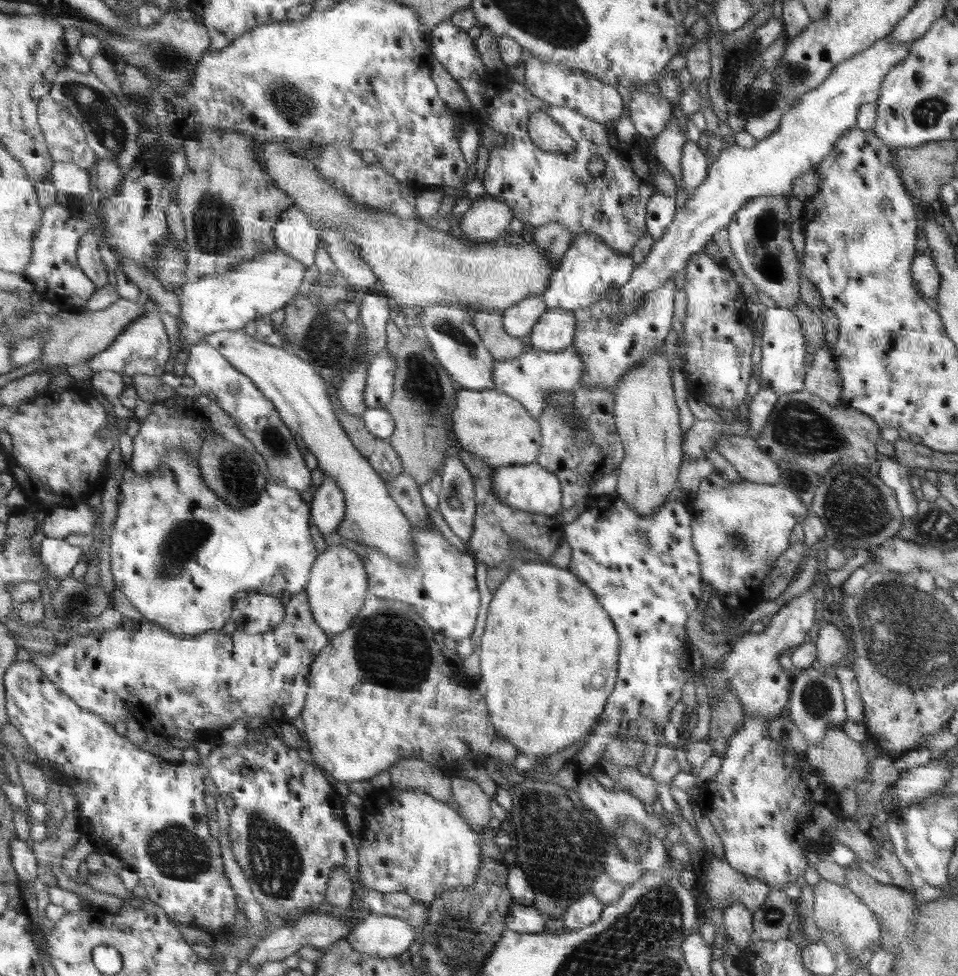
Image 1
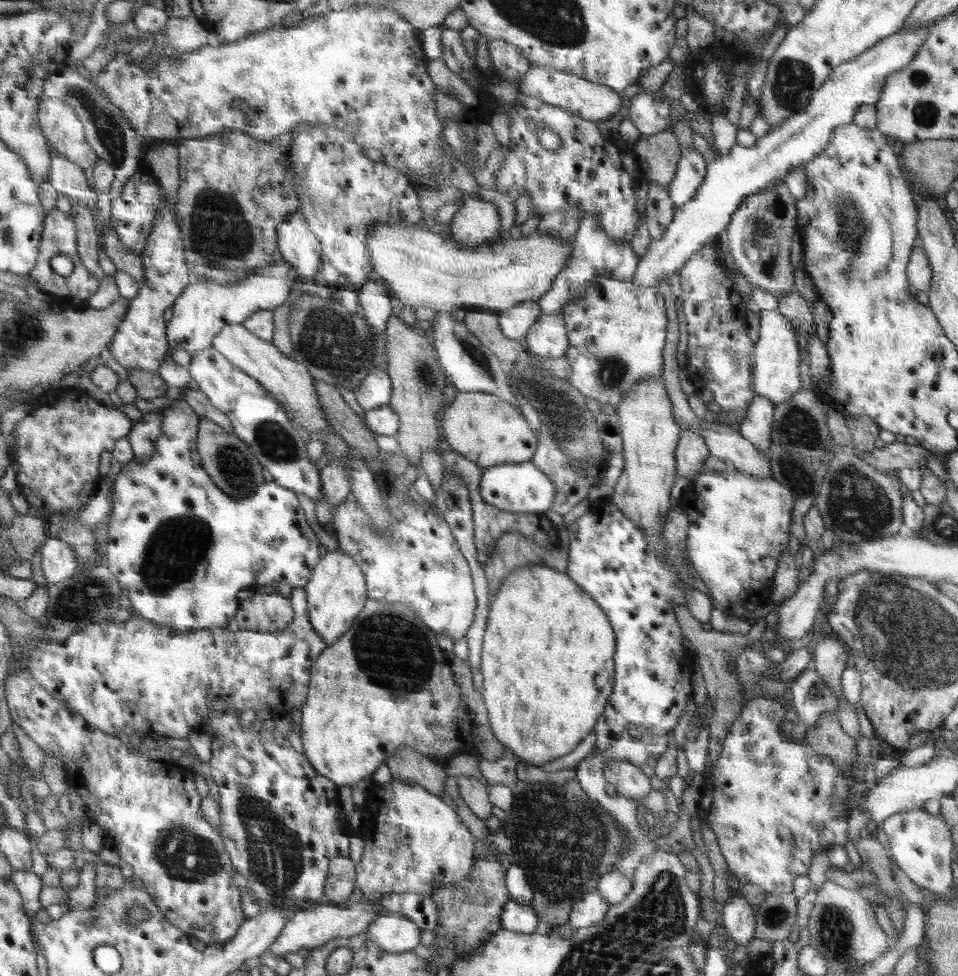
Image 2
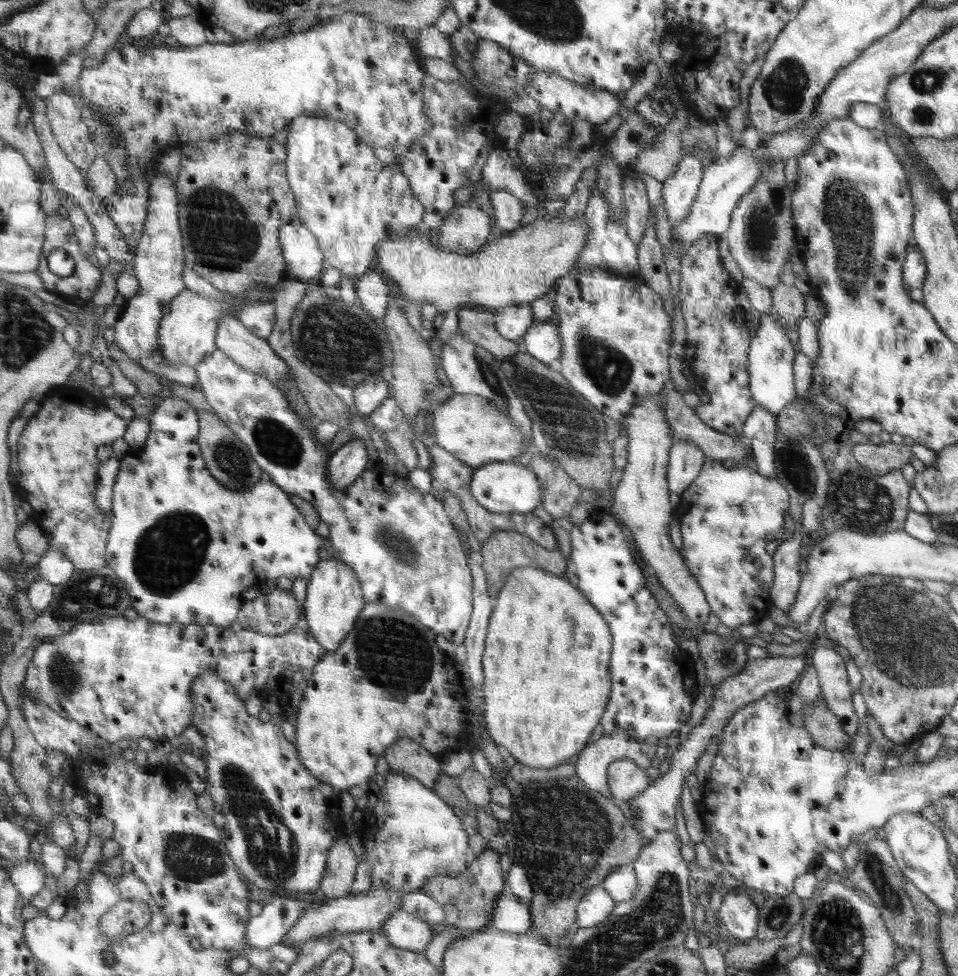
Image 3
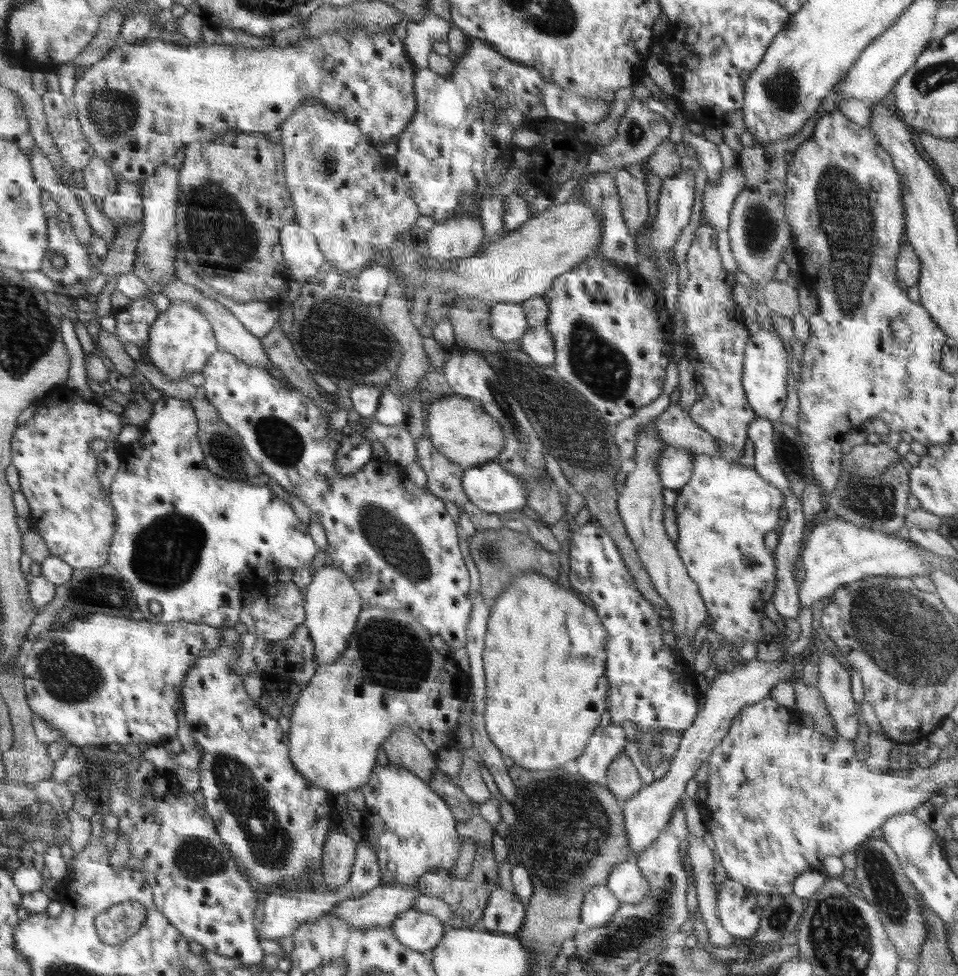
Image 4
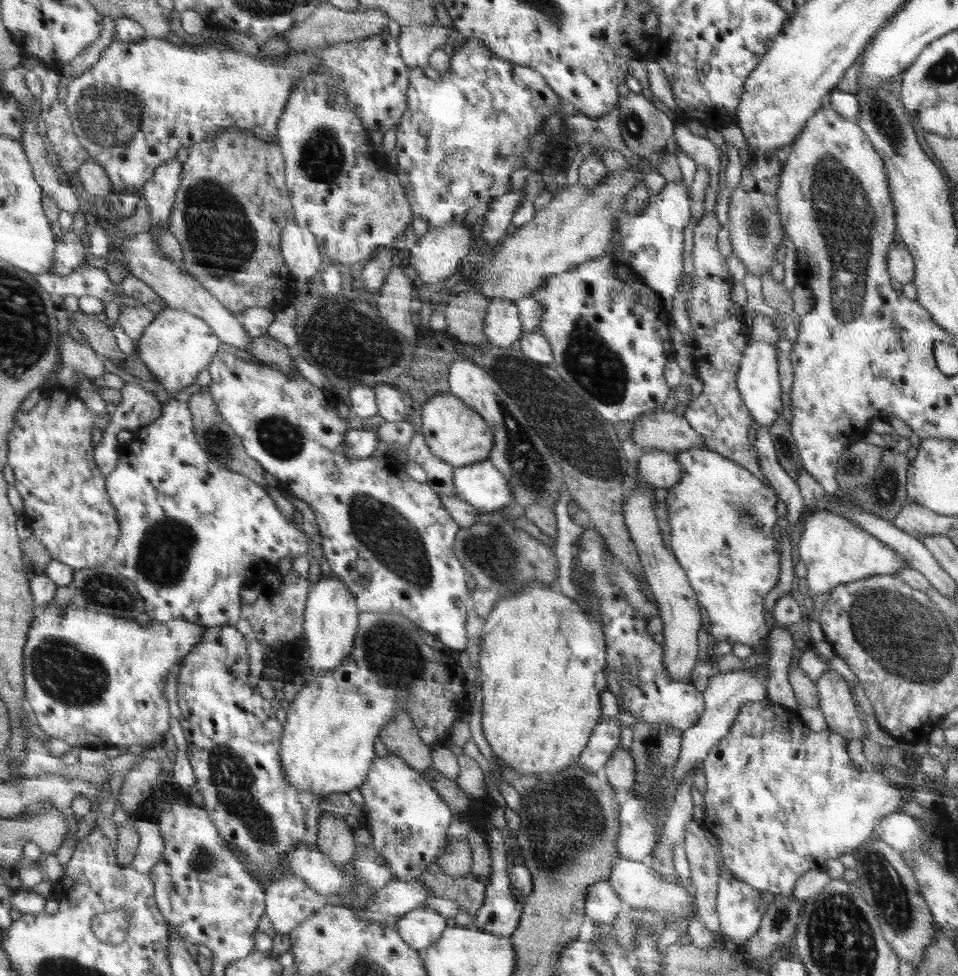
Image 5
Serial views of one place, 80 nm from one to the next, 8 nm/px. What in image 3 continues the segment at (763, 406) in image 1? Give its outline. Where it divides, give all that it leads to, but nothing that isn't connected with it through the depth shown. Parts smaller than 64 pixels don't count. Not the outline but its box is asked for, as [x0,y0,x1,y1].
[743,406,777,478]

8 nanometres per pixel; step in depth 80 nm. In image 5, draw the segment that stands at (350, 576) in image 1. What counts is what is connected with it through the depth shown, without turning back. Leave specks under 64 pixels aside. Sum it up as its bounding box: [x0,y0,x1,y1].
[303,570,359,676]

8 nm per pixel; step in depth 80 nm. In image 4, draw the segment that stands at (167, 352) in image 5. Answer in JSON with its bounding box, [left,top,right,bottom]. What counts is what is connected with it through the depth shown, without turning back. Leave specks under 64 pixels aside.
[143,300,218,381]

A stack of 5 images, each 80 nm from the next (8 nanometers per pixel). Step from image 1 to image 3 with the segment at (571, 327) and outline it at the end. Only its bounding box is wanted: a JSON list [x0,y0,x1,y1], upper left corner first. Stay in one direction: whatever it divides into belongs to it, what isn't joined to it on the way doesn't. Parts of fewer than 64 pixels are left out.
[520,321,562,364]

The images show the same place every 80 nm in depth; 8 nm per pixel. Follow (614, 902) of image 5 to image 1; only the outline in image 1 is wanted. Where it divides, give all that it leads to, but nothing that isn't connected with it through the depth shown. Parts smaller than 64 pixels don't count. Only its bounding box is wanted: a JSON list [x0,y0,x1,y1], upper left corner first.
[562,892,604,929]

